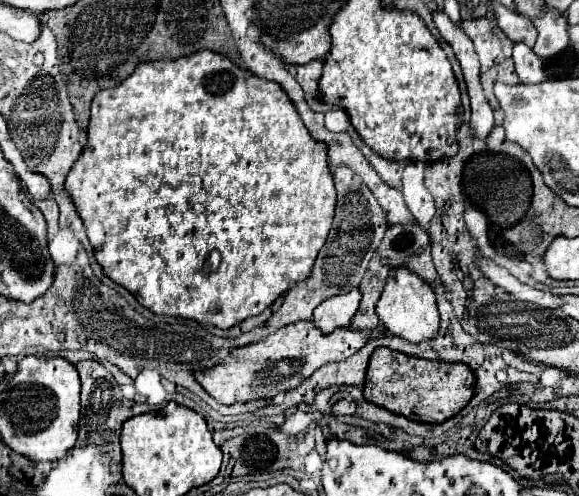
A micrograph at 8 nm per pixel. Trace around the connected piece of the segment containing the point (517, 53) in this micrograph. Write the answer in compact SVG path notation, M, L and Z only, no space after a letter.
M514 44L514 64L516 64L516 74L520 82L542 82L546 78L544 72L544 60L538 58L532 48L524 44Z

